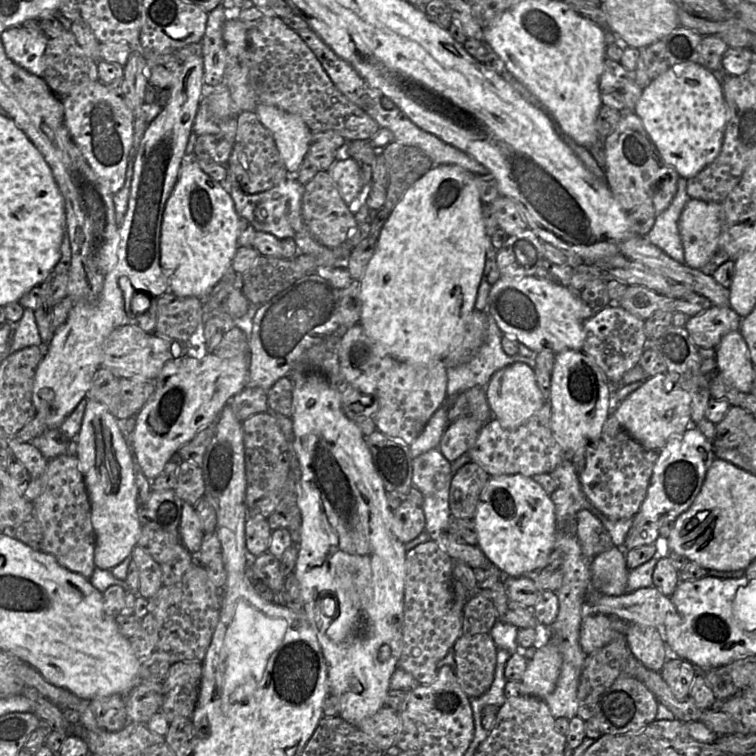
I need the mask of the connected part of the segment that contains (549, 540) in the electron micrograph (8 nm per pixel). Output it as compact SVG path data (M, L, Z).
M521 474L491 477L479 497L474 521L479 548L509 577L539 573L555 547L555 504L532 477Z

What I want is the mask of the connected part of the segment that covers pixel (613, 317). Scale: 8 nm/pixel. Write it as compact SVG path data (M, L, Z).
M611 303L583 323L585 342L582 351L591 356L604 372L612 389L621 385L621 380L634 366L648 346L644 321L632 315L618 304Z

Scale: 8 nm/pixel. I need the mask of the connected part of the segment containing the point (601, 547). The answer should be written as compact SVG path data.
M587 509L576 513L577 538L583 553L593 559L598 554L611 549L614 544L603 522Z

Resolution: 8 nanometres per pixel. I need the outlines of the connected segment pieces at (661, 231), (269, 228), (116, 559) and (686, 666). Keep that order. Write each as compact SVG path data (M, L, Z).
M679 177L677 192L670 205L660 214L646 238L680 264L685 264L684 249L678 222L686 203L691 199L687 194L687 179Z
M228 173L223 181L219 181L223 188L231 195L233 199L235 209L240 218L246 219L256 231L262 231L270 233L277 237L279 240L285 238L292 238L297 245L298 254L306 255L319 255L326 249L331 249L321 245L309 232L302 218L302 196L304 185L300 184L294 176L289 176L287 179L282 181L272 189L257 194L246 194L242 191L239 183L236 181L233 174Z
M87 401L77 434L76 457L91 507L96 537L94 563L99 569L111 570L126 557L131 557L142 525L138 514L132 449L119 428L118 420L98 401Z
M675 657L668 659L660 673L676 698L687 698L695 676L700 672L689 661Z

